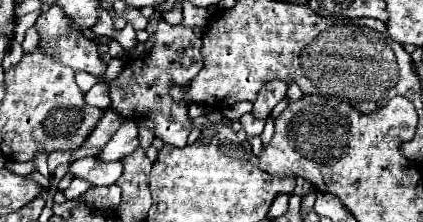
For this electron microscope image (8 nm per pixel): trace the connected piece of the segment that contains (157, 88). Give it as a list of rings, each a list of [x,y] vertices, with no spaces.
[[[165,20],[157,24],[153,48],[137,58],[125,58],[123,70],[117,78],[105,80],[109,88],[109,110],[123,118],[149,118],[153,122],[153,134],[161,138],[165,144],[183,148],[187,146],[187,136],[191,132],[193,120],[189,118],[189,100],[173,100],[169,96],[171,86],[187,88],[195,74],[203,68],[203,60],[199,54],[201,38],[185,26],[171,26]]]

